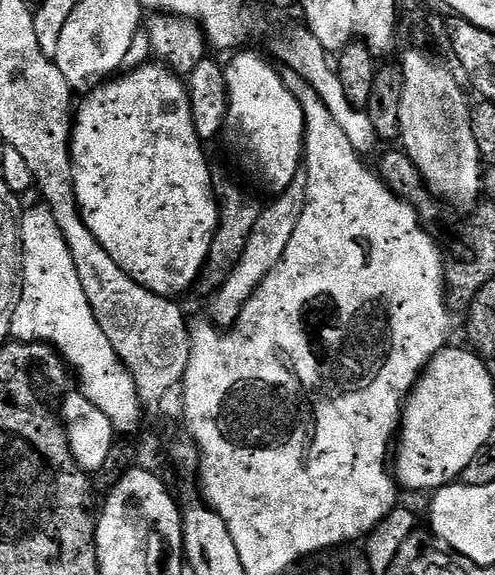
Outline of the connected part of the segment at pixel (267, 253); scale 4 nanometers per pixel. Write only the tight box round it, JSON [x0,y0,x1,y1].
[211,172,308,328]

